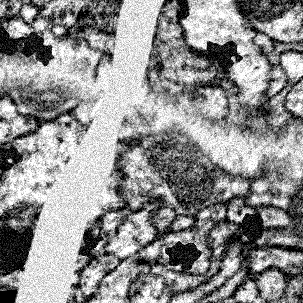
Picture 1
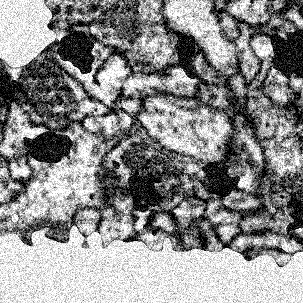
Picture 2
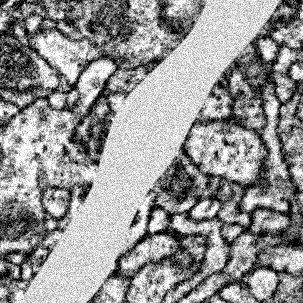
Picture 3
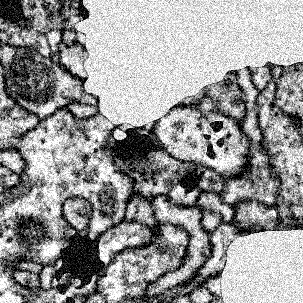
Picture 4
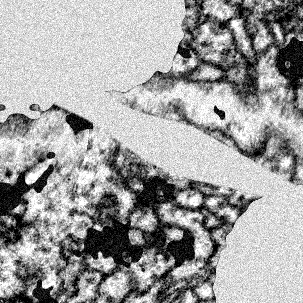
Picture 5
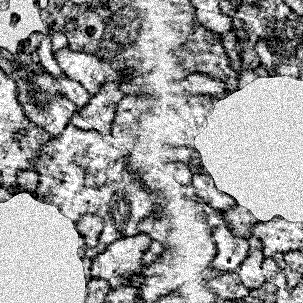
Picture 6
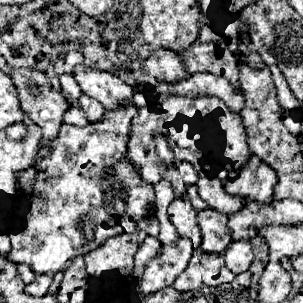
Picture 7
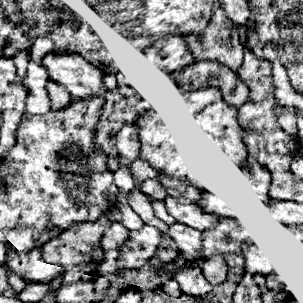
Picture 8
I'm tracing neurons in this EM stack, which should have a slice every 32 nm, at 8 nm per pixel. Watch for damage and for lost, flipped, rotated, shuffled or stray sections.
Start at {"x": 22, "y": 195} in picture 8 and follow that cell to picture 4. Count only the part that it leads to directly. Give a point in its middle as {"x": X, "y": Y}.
{"x": 66, "y": 157}

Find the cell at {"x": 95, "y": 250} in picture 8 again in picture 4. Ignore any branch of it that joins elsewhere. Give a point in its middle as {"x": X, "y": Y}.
{"x": 113, "y": 242}

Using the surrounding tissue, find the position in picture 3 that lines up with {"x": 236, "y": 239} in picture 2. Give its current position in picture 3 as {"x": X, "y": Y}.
{"x": 242, "y": 238}

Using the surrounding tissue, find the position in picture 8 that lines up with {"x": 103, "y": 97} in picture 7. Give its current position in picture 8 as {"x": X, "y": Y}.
{"x": 71, "y": 82}

